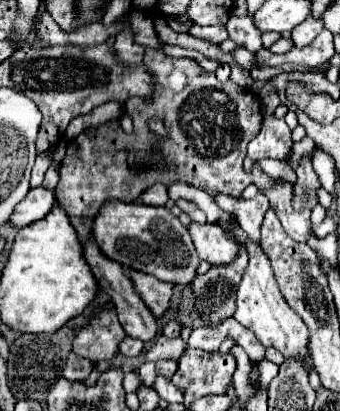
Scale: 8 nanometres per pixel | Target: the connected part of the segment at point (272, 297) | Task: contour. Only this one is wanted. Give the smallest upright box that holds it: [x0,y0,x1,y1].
[168,183,314,371]

